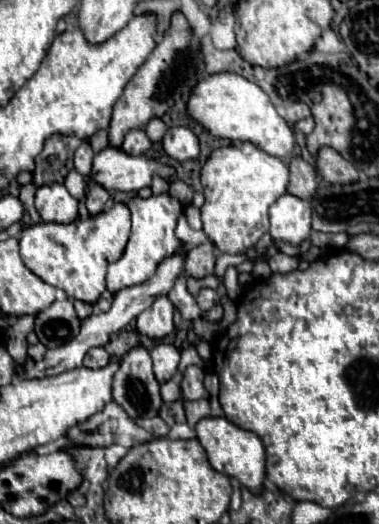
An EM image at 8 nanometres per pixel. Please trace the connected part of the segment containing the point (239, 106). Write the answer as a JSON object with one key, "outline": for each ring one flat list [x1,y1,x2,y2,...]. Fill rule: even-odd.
{"outline":[[221,72,221,74,205,76,193,88,187,108,189,108,189,114,201,126,205,126,213,136,219,136,225,140,253,142,267,154,279,156,279,158,293,154,293,148,295,148,293,128,277,114,269,96,255,82,239,74]]}

